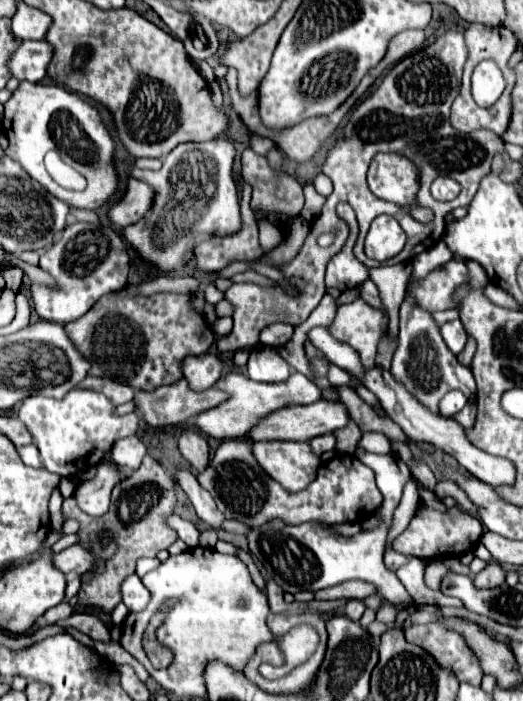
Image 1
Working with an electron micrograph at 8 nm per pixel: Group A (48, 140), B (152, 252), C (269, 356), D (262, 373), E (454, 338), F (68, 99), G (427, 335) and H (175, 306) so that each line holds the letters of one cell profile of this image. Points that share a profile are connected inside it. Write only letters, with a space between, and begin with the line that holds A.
A F
B
C D
E
G
H

